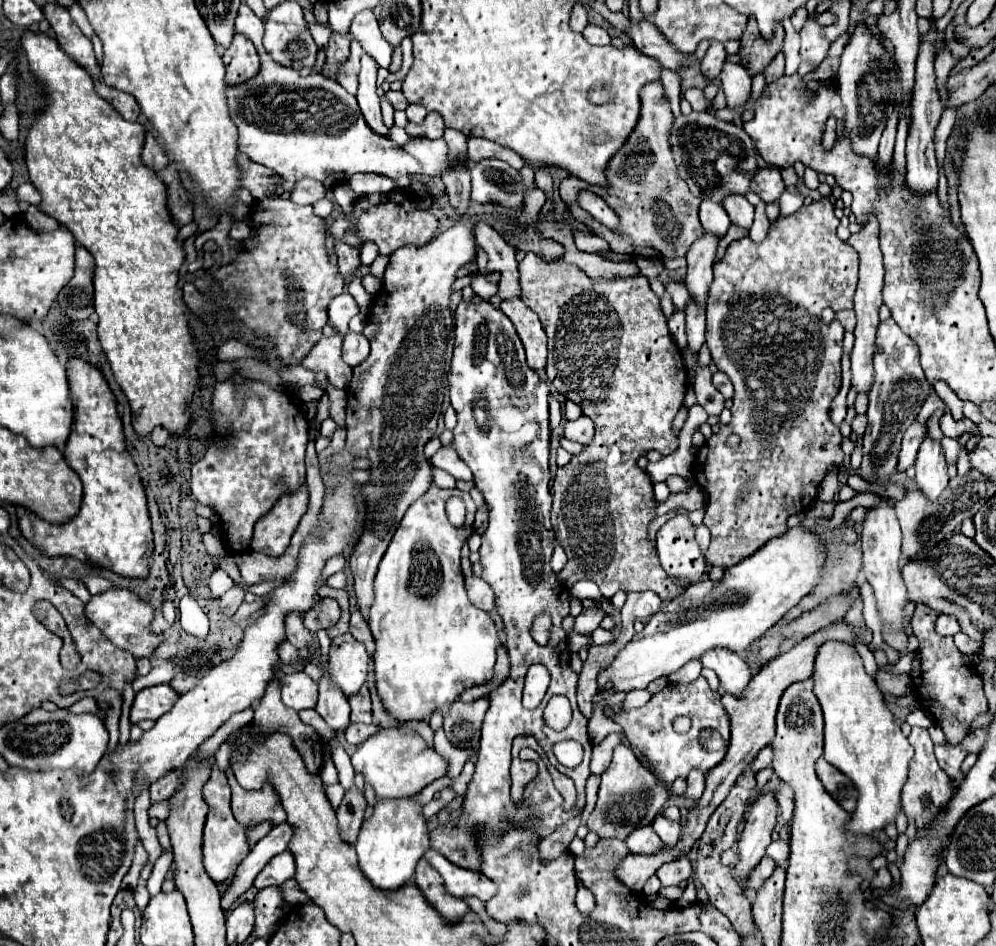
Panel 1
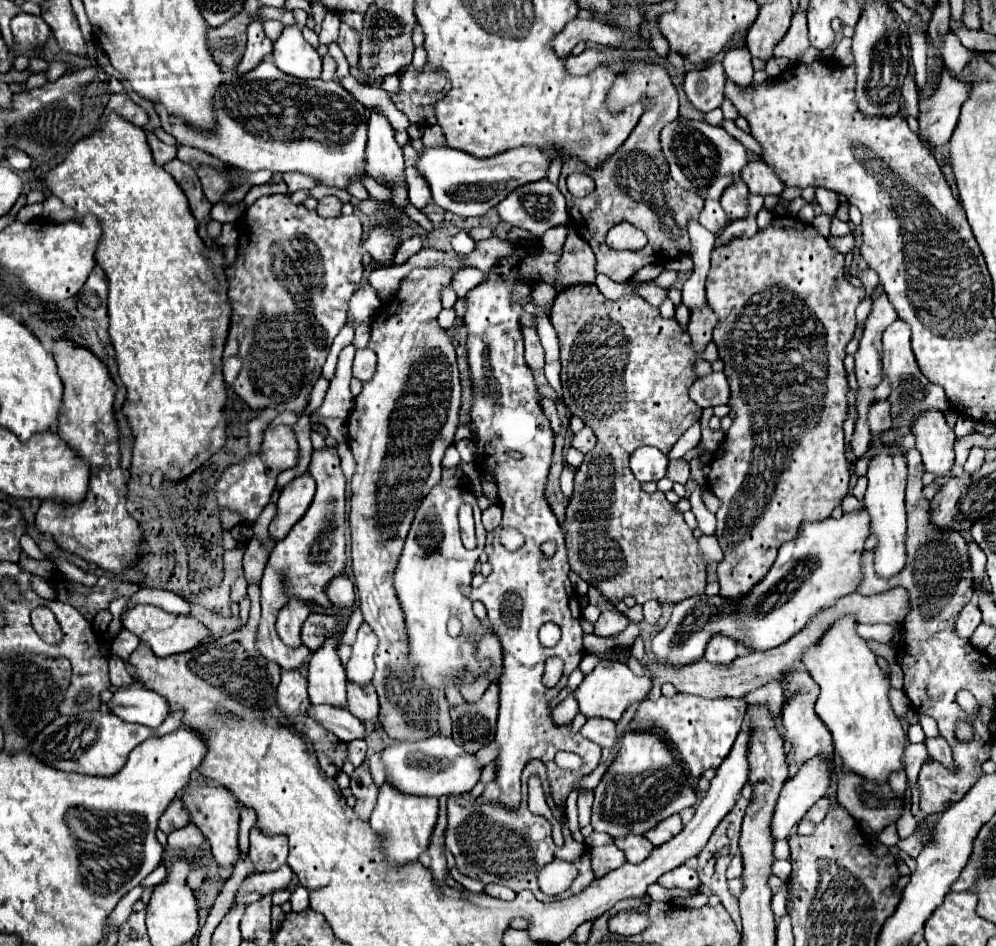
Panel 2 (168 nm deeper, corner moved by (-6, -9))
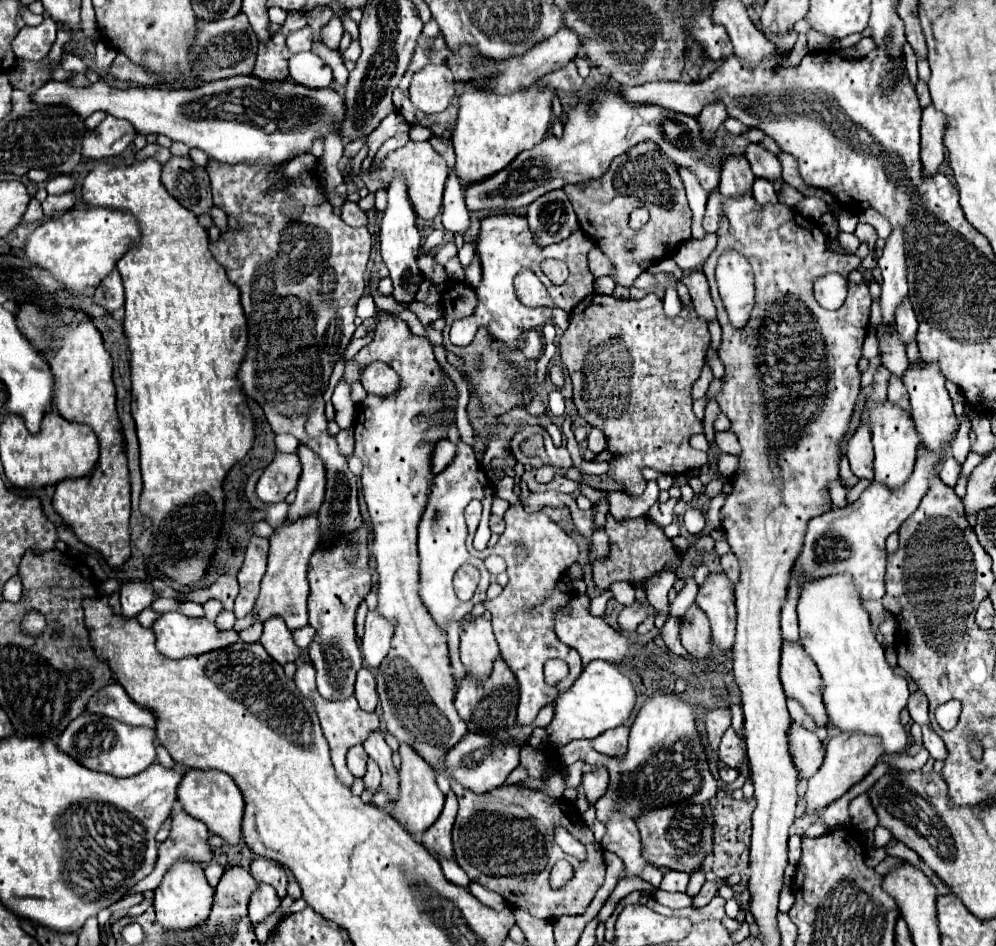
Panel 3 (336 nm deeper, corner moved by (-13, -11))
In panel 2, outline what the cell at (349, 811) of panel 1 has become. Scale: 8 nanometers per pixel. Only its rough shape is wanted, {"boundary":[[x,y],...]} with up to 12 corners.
{"boundary":[[363,762],[351,776],[353,810],[367,820],[377,804],[377,788]]}

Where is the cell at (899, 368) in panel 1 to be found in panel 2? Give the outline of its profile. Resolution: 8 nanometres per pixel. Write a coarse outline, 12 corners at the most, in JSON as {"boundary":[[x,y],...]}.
{"boundary":[[909,326],[883,332],[883,376],[891,382],[891,430],[911,432],[929,408],[951,408],[921,374]]}

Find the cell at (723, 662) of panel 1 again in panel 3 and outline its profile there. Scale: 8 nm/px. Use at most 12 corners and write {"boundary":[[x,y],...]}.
{"boundary":[[710,572],[696,604],[712,626],[712,642],[732,650],[736,628],[734,584]]}

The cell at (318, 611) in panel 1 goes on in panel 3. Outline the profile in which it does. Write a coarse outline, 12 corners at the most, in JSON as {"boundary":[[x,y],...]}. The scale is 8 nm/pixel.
{"boundary":[[312,626],[292,632],[296,646],[308,648],[314,638]]}

